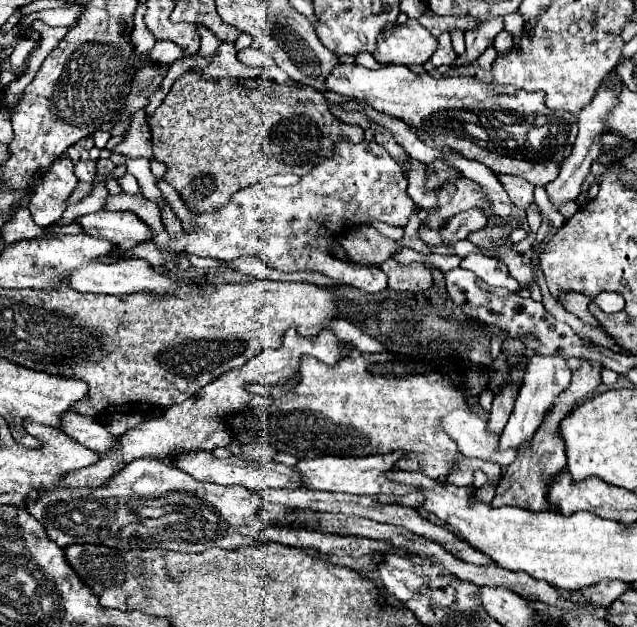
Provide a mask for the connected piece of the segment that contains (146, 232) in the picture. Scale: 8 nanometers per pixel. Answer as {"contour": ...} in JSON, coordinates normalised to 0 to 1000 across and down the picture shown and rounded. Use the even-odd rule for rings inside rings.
{"contour":[[[152,337],[127,343],[115,349],[115,356],[127,359],[127,365],[143,378],[171,381],[174,388],[181,388],[184,400],[199,400],[212,388],[240,378],[240,365],[206,337]]]}

